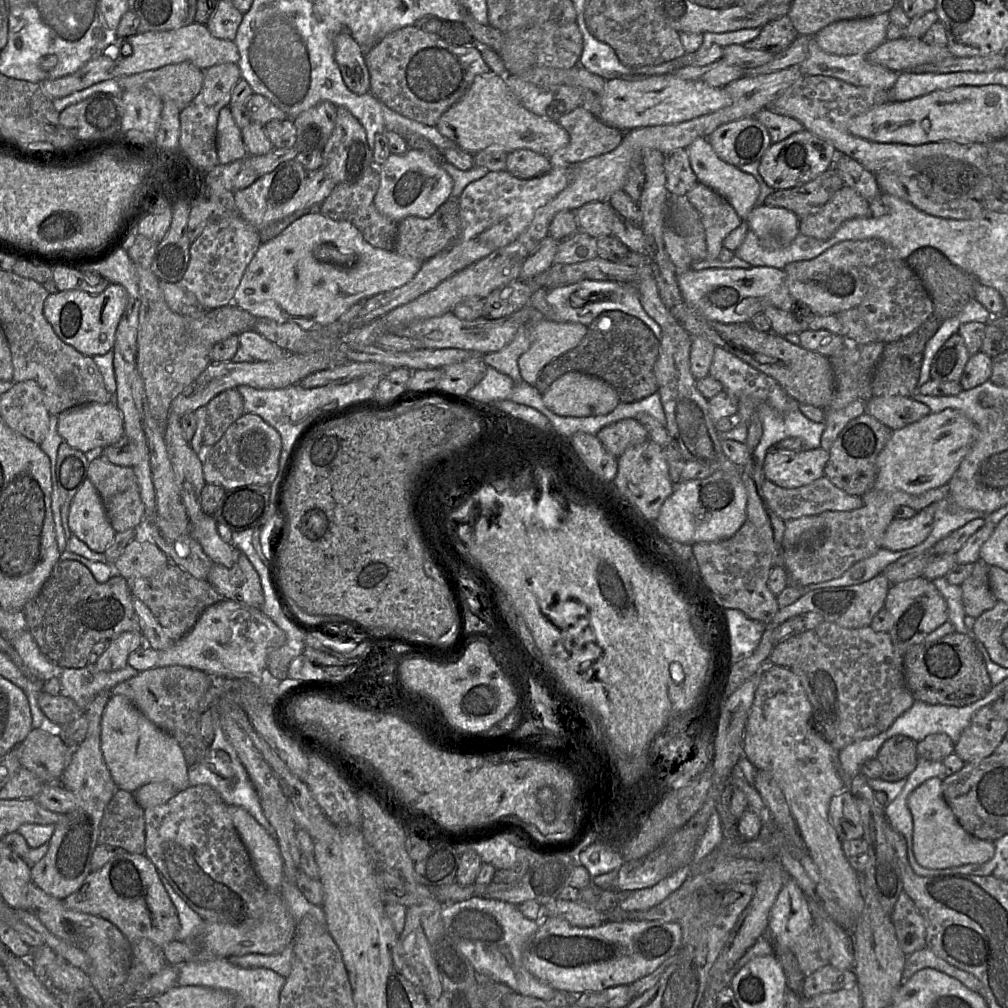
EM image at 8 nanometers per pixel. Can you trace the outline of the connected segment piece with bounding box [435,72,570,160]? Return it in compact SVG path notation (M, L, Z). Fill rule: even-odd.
M492 72L477 75L462 98L441 115L435 127L443 136L472 155L484 149L500 149L510 153L517 149L529 149L557 160L560 151L568 145L570 140L568 132L557 122L542 118L527 110L510 90L506 77Z

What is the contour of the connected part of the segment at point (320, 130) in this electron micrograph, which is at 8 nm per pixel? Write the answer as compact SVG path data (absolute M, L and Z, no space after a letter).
M323 101L292 120L296 128L294 147L298 153L323 149L334 129L336 111L333 103Z

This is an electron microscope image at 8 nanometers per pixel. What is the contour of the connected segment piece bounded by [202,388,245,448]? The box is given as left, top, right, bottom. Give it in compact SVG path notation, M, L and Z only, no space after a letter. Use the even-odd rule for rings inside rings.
M236 388L219 393L205 407L208 419L202 445L203 448L208 448L216 444L245 412L243 397Z

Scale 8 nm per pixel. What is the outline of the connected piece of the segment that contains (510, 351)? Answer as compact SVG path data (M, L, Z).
M523 324L519 327L514 339L503 349L483 355L483 360L497 371L509 376L515 384L523 381L518 359L532 344L532 327L535 324Z

